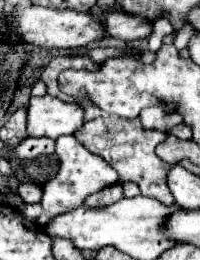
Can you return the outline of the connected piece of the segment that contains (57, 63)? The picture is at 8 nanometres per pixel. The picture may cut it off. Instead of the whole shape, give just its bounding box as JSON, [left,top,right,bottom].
[41,56,173,204]

